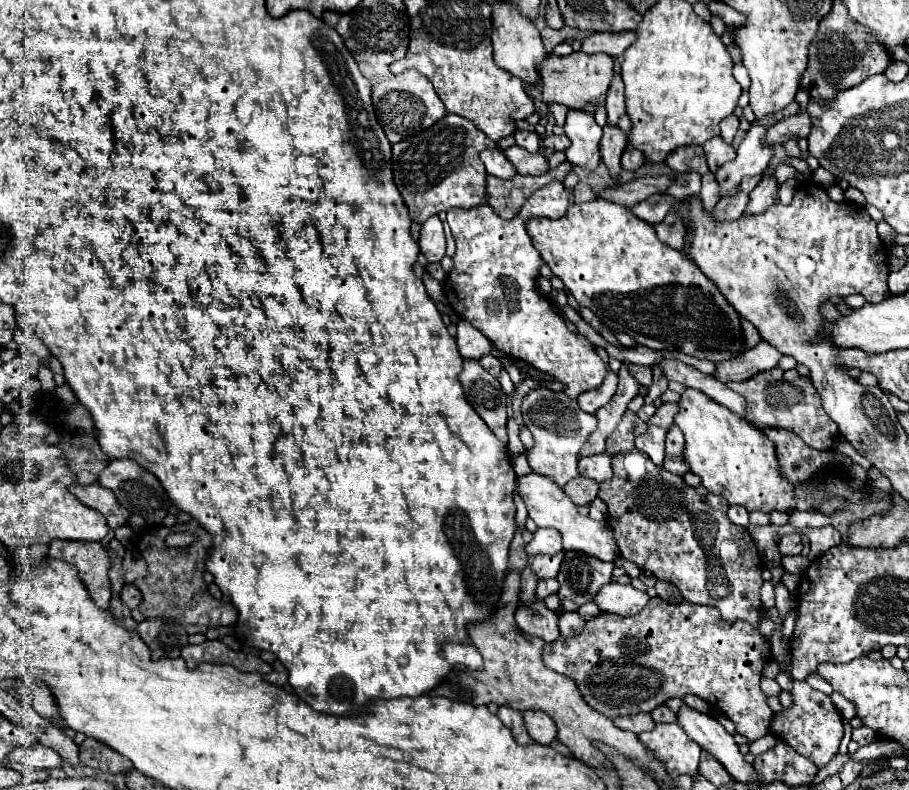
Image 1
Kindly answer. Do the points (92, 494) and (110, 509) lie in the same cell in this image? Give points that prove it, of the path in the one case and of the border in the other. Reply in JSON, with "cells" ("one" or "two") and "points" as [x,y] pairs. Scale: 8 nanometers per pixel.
{"cells":"one","points":[[99,504]]}

